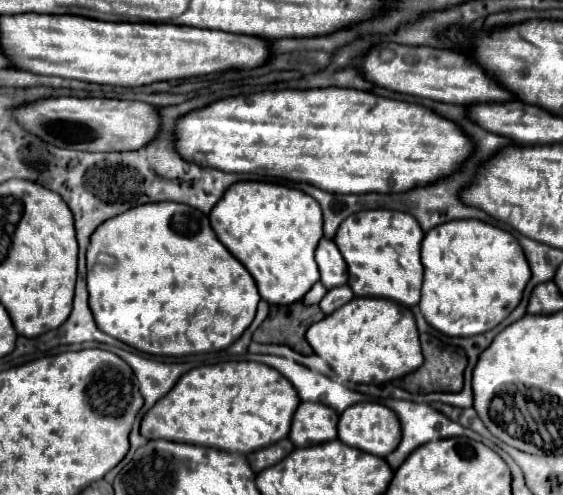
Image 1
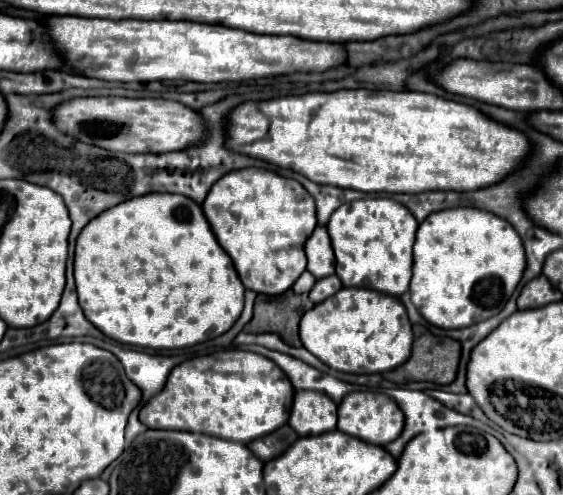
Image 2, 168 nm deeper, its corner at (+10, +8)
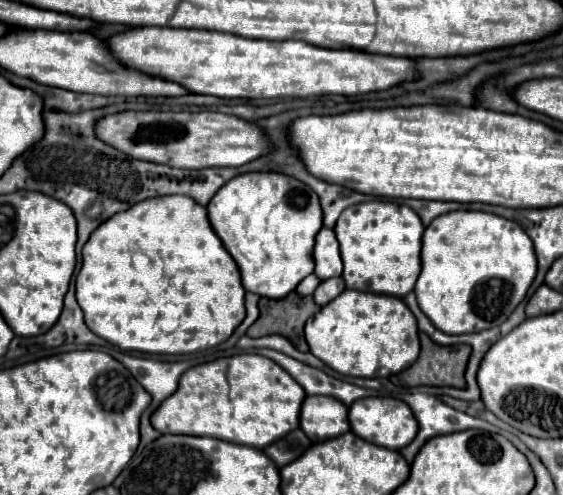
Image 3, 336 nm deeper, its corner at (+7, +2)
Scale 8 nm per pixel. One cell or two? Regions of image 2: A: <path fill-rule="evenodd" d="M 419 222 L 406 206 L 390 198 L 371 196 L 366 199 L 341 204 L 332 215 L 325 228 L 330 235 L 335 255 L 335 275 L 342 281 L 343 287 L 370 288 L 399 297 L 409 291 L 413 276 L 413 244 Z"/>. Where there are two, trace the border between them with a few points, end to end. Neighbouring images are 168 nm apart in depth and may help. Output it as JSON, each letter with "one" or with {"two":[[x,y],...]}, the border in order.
{"A":"one"}

